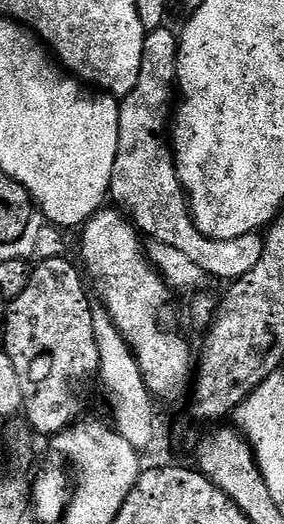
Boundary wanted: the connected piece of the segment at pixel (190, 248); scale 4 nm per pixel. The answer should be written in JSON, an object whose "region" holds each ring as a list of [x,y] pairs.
{"region":[[[154,30],[147,33],[142,47],[142,57],[138,64],[138,77],[134,79],[134,86],[121,99],[122,107],[117,107],[118,115],[118,147],[110,173],[110,185],[108,194],[111,199],[115,198],[122,207],[121,213],[132,223],[135,231],[147,239],[163,242],[182,252],[188,262],[201,272],[231,282],[242,275],[246,275],[256,266],[260,256],[263,254],[265,239],[259,234],[240,236],[235,240],[215,240],[205,238],[203,234],[194,227],[194,220],[186,213],[180,212],[176,204],[178,191],[175,189],[170,169],[174,166],[171,151],[168,149],[168,142],[162,139],[162,133],[168,130],[168,114],[166,118],[166,65],[173,63],[176,58],[176,38],[166,30]]]}

